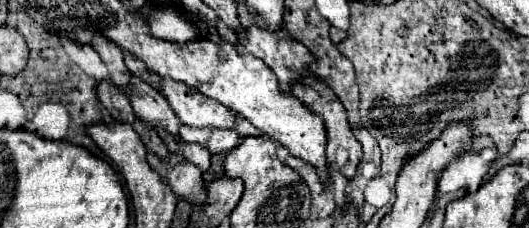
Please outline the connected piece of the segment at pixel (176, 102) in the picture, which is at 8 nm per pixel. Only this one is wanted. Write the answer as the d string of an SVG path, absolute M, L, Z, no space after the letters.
M161 79L159 91L169 101L175 115L181 119L183 125L191 127L219 127L219 129L233 129L235 113L223 107L217 101L203 97L201 93L189 89L185 84Z

